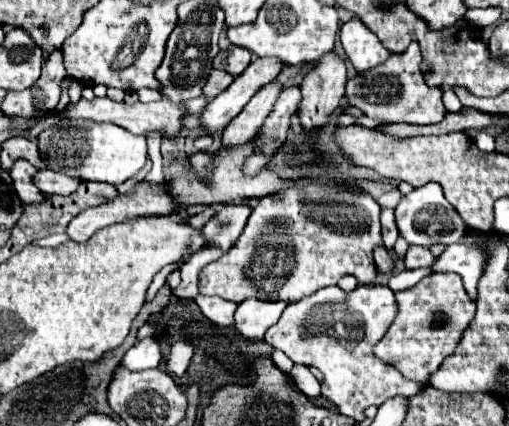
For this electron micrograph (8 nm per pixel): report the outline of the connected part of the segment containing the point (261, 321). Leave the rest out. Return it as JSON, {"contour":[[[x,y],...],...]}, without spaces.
{"contour":[[[246,299],[236,309],[236,331],[248,339],[262,339],[266,327],[272,327],[290,301]]]}

